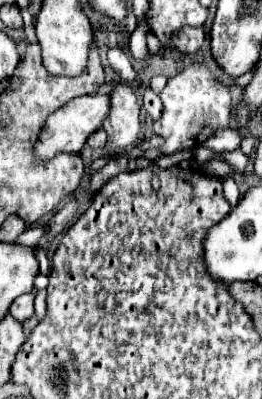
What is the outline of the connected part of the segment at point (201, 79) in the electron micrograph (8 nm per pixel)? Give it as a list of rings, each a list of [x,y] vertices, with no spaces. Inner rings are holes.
[[[196,60],[190,66],[186,66],[178,76],[170,78],[168,84],[164,86],[164,90],[160,92],[164,110],[162,116],[158,120],[154,120],[152,124],[152,132],[164,138],[164,146],[160,148],[164,154],[176,154],[180,150],[196,150],[198,146],[202,146],[212,134],[216,134],[218,130],[230,128],[230,118],[232,118],[232,98],[230,98],[230,88],[226,84],[222,84],[220,80],[214,78],[214,74],[210,72],[210,68]]]

